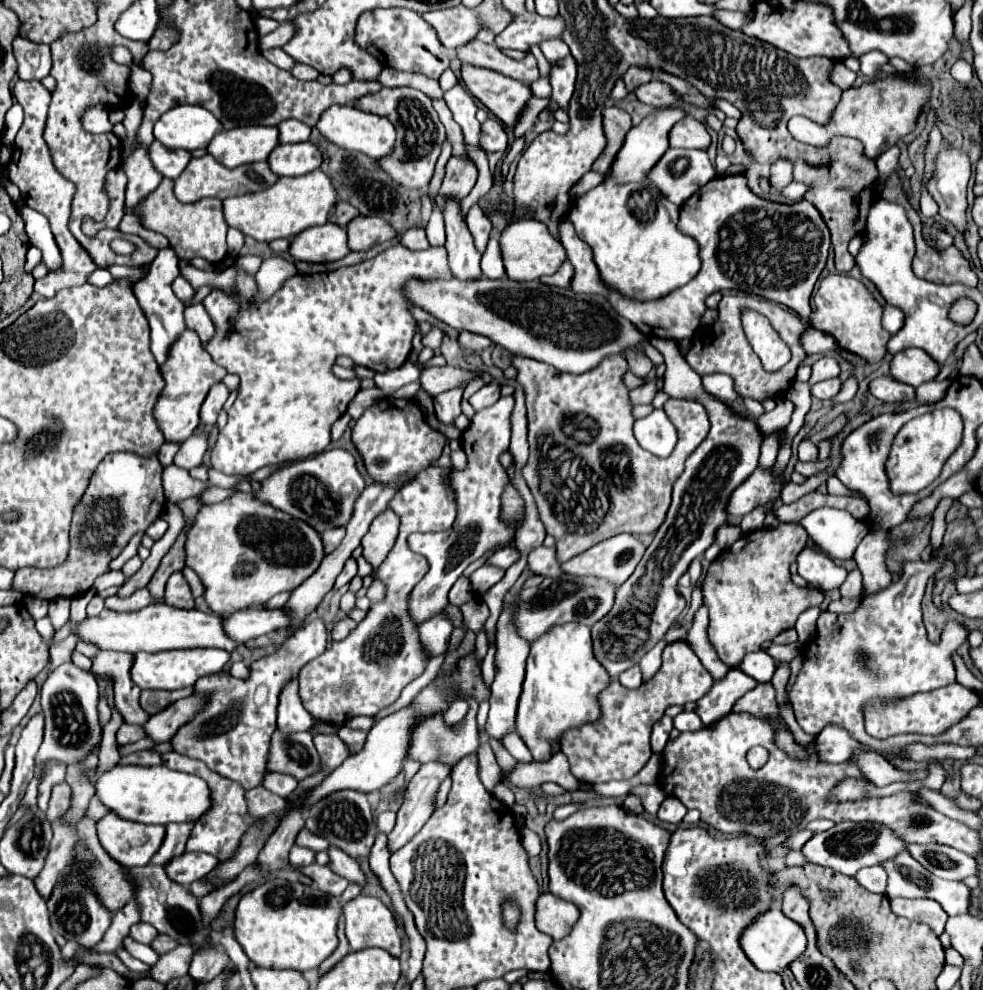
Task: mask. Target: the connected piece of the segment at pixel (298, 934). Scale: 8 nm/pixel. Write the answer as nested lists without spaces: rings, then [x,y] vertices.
[[[274,879],[242,895],[236,907],[236,939],[252,963],[266,969],[318,969],[338,947],[338,919],[342,907],[334,895],[318,891],[314,885]]]

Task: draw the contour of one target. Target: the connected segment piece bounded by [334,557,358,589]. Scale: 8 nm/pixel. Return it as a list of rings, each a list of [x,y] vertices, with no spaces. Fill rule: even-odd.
[[[348,559],[346,563],[344,563],[344,569],[340,571],[340,575],[336,577],[336,581],[334,581],[334,589],[338,589],[338,587],[342,587],[342,585],[346,585],[346,583],[350,583],[352,581],[352,577],[356,575],[356,571],[358,571],[358,567],[356,567],[356,559]]]

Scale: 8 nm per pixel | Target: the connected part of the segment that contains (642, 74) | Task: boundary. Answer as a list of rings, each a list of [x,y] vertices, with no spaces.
[[[632,67],[630,71],[626,71],[626,75],[622,79],[624,79],[628,93],[632,93],[636,87],[652,81],[652,71],[638,71],[638,67]]]

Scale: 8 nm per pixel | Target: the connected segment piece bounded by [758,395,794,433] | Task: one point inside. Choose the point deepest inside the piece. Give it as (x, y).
(780, 417)

